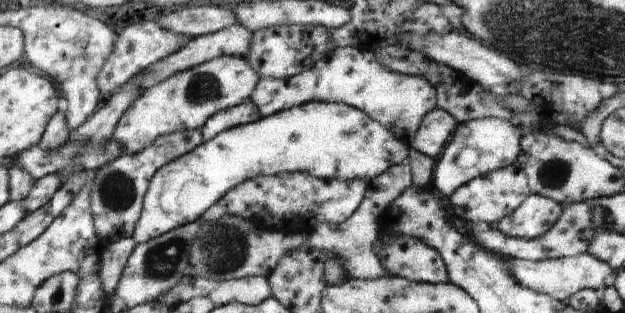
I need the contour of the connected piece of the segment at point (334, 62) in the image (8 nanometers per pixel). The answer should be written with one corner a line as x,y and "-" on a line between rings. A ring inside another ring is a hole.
334,47
328,56
320,59
312,68
305,68
290,79
260,78
252,99
262,117
300,106
304,102
350,104
352,108
362,109
362,112
411,146
426,114
437,106
437,91
421,76
392,72
380,63
372,50

